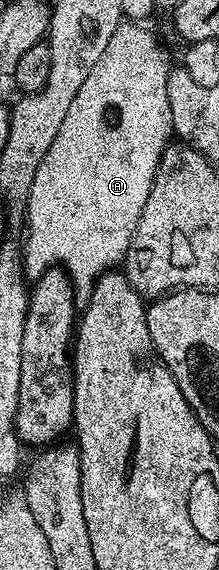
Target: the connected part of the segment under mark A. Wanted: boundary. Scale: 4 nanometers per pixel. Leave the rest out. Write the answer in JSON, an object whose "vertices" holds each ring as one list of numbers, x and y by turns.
{"vertices":[[126,20,123,21,122,25,116,28,116,32,112,32,112,40,108,40,108,48,104,48,104,53,100,55,100,61,92,67,92,72,88,72,88,77,84,79,84,84,80,84,80,92,76,92,76,96,73,98,71,106,68,107,68,113,64,116,64,124,60,124,60,132,56,132,56,140,52,140,52,148,48,148,48,152,44,152,44,160,40,160,40,168,36,168,36,176,32,176,32,188,28,192,28,196,24,203,24,227,26,226,27,230,26,246,24,242,24,269,26,271,27,279,36,280,45,272,45,270,57,264,61,269,65,270,66,274,70,277,70,283,74,286,74,293,77,301,82,304,90,301,90,293,92,292,95,282,98,281,98,277,105,274,108,270,115,269,119,264,125,263,126,254,130,251,130,245,132,244,132,236,136,232,136,228,140,224,140,216,144,212,144,204,148,204,148,192,152,192,152,184,154,183,154,177,158,171,160,156,166,151,166,147,171,145,172,135,174,134,172,108,168,104,168,76,172,69,172,63,170,63,169,56,166,55,165,48,158,43,157,36,154,35,152,31,145,30,142,26,145,25,139,24,134,20]]}

